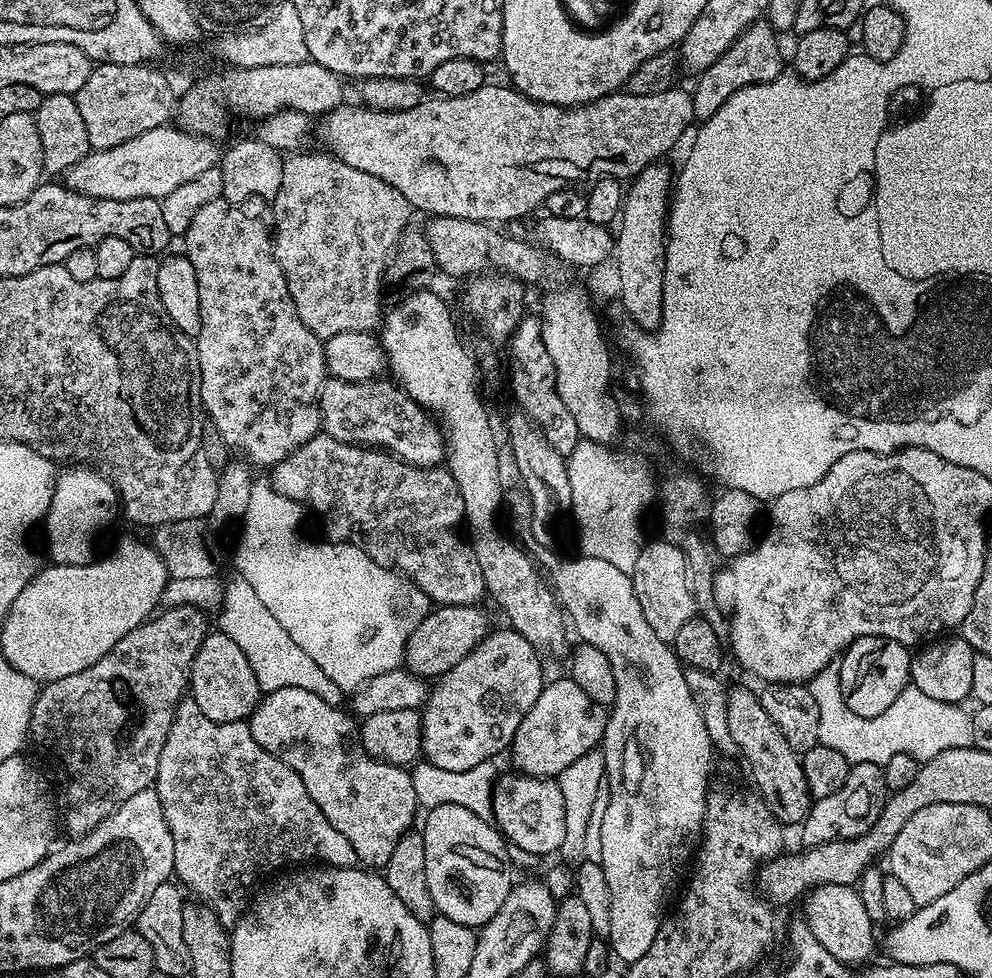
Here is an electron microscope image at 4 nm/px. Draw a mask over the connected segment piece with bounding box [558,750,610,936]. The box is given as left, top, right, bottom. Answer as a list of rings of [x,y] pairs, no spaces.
[[[593,750],[582,754],[578,762],[566,766],[558,777],[558,783],[562,790],[562,802],[566,802],[566,835],[562,838],[562,846],[558,853],[559,859],[568,866],[581,864],[574,872],[574,886],[576,894],[582,898],[589,911],[591,928],[598,936],[606,936],[610,930],[610,890],[606,883],[605,871],[600,864],[584,859],[586,826],[590,822],[590,814],[594,805],[594,798],[597,796],[597,789],[604,774],[603,751]]]

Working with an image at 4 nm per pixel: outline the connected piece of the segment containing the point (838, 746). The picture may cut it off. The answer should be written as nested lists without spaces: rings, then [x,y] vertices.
[[[835,663],[827,664],[810,681],[810,687],[814,702],[818,702],[820,743],[830,746],[830,750],[838,750],[838,754],[842,754],[849,765],[870,762],[883,766],[894,754],[910,754],[923,762],[934,758],[934,754],[942,754],[942,750],[973,747],[972,712],[960,704],[938,702],[938,698],[930,698],[917,688],[904,688],[882,714],[874,718],[862,718],[844,704]]]

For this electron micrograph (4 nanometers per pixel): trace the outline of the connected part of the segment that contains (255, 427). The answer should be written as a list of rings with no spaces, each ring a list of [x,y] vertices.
[[[218,199],[209,202],[207,206],[202,206],[198,214],[194,214],[193,221],[184,231],[182,237],[183,255],[188,257],[190,266],[194,266],[194,274],[198,274],[198,298],[200,299],[200,309],[202,310],[202,326],[200,332],[194,337],[196,342],[196,353],[198,354],[198,366],[200,367],[200,394],[199,403],[202,405],[202,412],[213,426],[218,430],[218,434],[224,439],[225,444],[233,453],[239,454],[249,465],[264,470],[271,469],[272,465],[282,462],[294,450],[298,450],[307,440],[314,438],[322,428],[320,422],[320,409],[317,407],[320,398],[320,387],[324,385],[326,379],[326,369],[324,366],[324,345],[319,336],[312,333],[304,325],[302,318],[298,318],[298,310],[294,306],[294,298],[290,298],[290,290],[286,286],[286,278],[282,274],[282,266],[278,266],[276,253],[274,251],[274,240],[270,235],[270,228],[267,223],[255,220],[250,213],[239,204],[231,204],[226,199]]]

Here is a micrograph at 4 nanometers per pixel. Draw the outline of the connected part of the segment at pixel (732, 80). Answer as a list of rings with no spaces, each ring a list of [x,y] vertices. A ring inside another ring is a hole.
[[[761,18],[751,24],[705,72],[695,77],[696,89],[690,92],[695,119],[703,122],[718,114],[722,102],[746,86],[778,78],[785,71],[786,56],[780,53],[780,44],[776,40],[779,40],[777,32],[768,25],[767,19]]]

